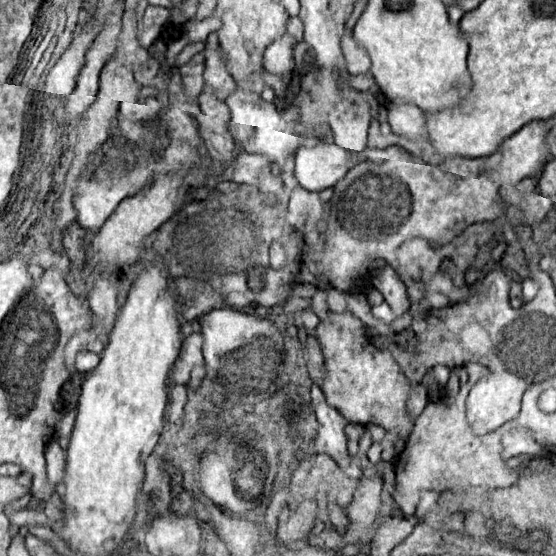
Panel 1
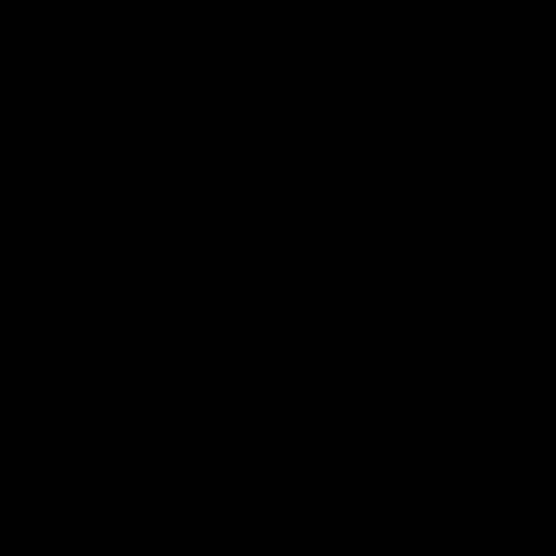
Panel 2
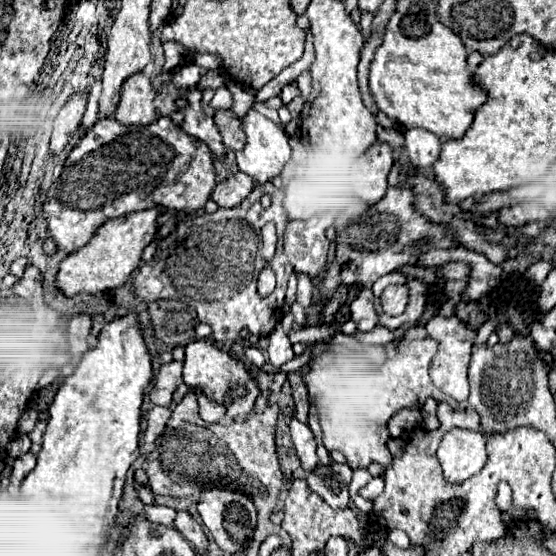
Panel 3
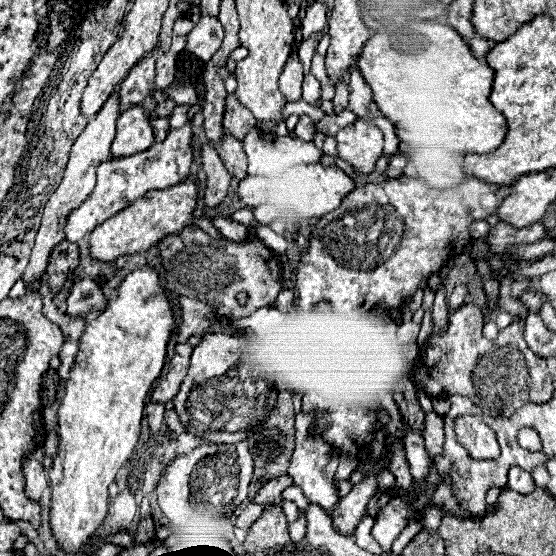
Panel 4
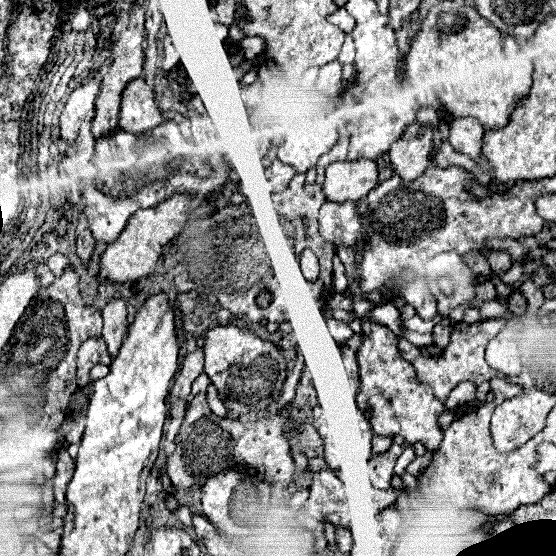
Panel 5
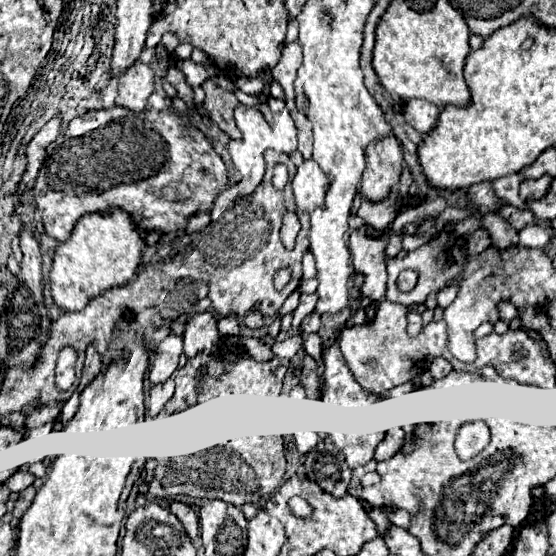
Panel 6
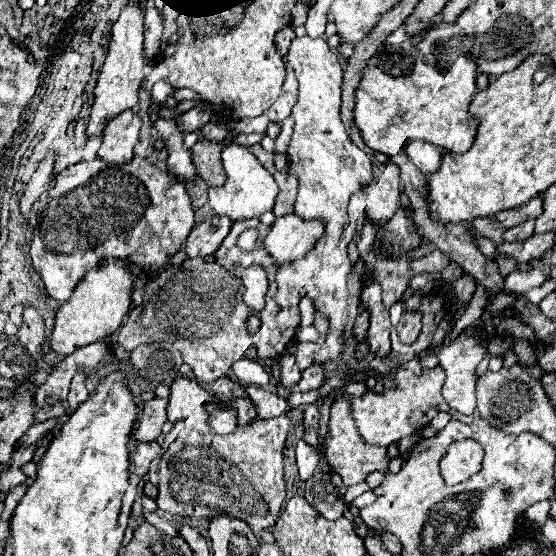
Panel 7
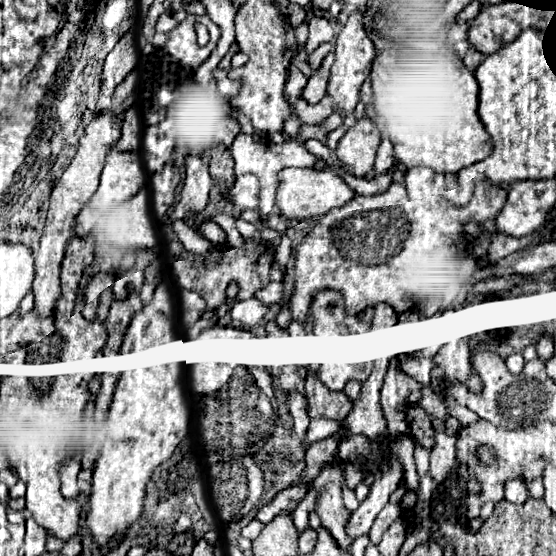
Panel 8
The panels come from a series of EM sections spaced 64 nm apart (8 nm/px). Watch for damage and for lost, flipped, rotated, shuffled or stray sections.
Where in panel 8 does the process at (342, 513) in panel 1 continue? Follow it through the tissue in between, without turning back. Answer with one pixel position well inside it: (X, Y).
(308, 540)

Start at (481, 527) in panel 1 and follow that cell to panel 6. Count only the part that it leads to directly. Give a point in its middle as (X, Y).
(493, 548)

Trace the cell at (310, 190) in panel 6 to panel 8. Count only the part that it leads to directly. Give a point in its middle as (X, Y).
(304, 193)

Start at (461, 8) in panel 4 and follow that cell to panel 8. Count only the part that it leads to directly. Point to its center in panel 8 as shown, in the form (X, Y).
(457, 36)

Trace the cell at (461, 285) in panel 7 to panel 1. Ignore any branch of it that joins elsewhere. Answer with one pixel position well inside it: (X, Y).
(465, 255)

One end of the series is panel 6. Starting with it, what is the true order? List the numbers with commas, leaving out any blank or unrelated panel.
6, 7, 3, 5, 1, 4, 8

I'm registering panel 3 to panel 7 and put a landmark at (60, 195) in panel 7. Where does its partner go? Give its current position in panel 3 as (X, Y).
(80, 153)

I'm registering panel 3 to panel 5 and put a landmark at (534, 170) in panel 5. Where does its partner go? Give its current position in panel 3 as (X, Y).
(495, 182)

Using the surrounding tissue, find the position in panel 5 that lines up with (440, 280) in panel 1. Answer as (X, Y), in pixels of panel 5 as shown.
(471, 295)

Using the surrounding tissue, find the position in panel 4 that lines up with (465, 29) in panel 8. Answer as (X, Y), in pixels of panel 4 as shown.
(471, 14)

